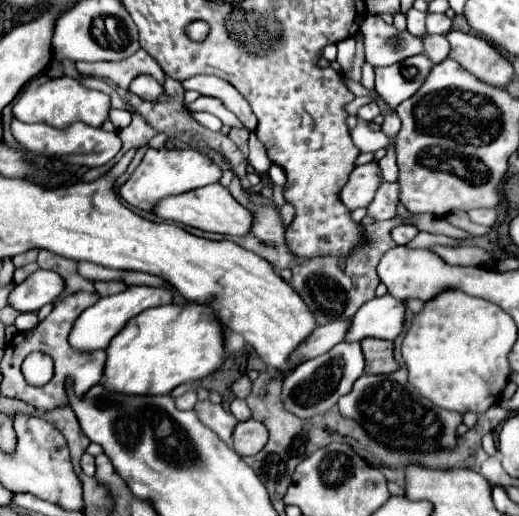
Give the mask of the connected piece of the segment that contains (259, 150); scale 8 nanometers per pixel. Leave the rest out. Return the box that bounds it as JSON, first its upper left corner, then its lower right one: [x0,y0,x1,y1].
[249,133,271,175]

